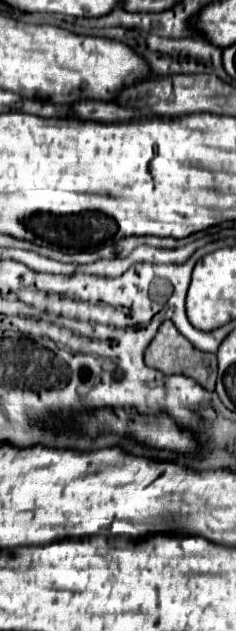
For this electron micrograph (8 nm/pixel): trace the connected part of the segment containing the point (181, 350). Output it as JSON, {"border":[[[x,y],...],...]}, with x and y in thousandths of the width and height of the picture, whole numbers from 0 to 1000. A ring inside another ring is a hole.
{"border":[[[691,509],[691,515],[674,518],[665,531],[648,534],[640,547],[614,556],[614,575],[648,585],[674,585],[699,594],[792,594],[792,597],[826,601],[852,613],[869,613],[877,620],[911,620],[911,601],[919,601],[919,566],[911,566],[911,559],[826,553],[742,521],[742,515],[725,509]]]}

